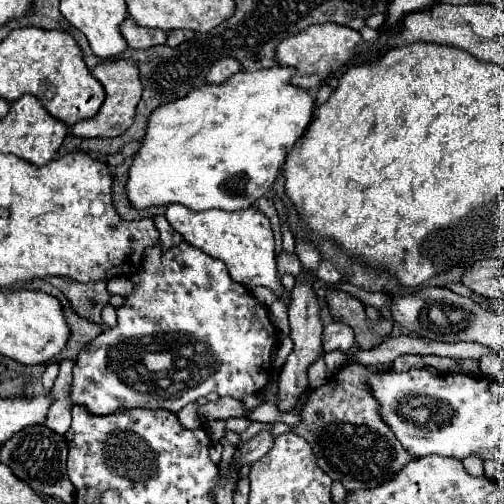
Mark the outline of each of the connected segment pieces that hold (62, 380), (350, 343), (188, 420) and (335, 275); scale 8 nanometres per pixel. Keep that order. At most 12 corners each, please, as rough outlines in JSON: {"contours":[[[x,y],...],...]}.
{"contours":[[[63,360],[53,384],[47,426],[65,434],[71,424],[75,362]],[[347,324],[323,328],[323,350],[347,354],[357,346]],[[187,404],[177,414],[187,428],[199,428],[199,404]],[[321,260],[315,272],[321,282],[341,282],[339,272],[327,260]]]}

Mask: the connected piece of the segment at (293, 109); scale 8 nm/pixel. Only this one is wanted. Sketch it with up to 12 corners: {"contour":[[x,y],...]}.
{"contour":[[295,68],[163,104],[133,208],[241,210],[267,194],[315,98]]}

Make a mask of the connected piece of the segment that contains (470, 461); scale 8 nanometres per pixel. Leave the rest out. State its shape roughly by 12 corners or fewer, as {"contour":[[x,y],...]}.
{"contour":[[465,458],[463,466],[469,474],[483,474],[481,458]]}

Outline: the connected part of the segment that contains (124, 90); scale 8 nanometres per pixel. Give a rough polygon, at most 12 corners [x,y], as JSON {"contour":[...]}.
{"contour":[[131,60],[99,64],[105,88],[97,116],[71,126],[77,138],[123,134],[141,98]]}

